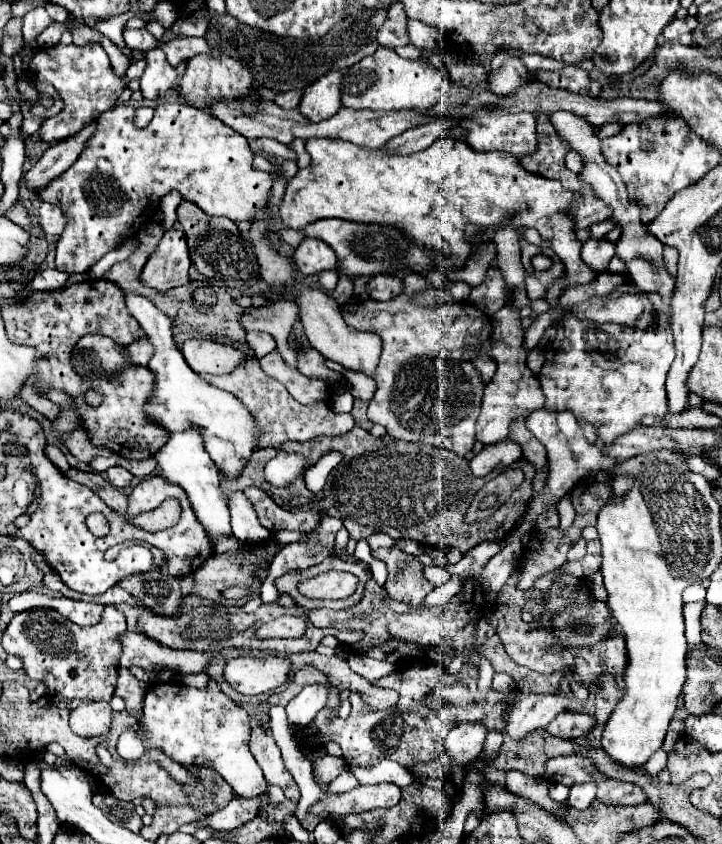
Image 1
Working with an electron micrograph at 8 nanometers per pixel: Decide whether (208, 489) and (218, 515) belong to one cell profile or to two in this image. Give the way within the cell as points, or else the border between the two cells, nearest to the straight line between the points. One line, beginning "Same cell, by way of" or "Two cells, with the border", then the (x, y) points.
Same cell, by way of (211, 502)

